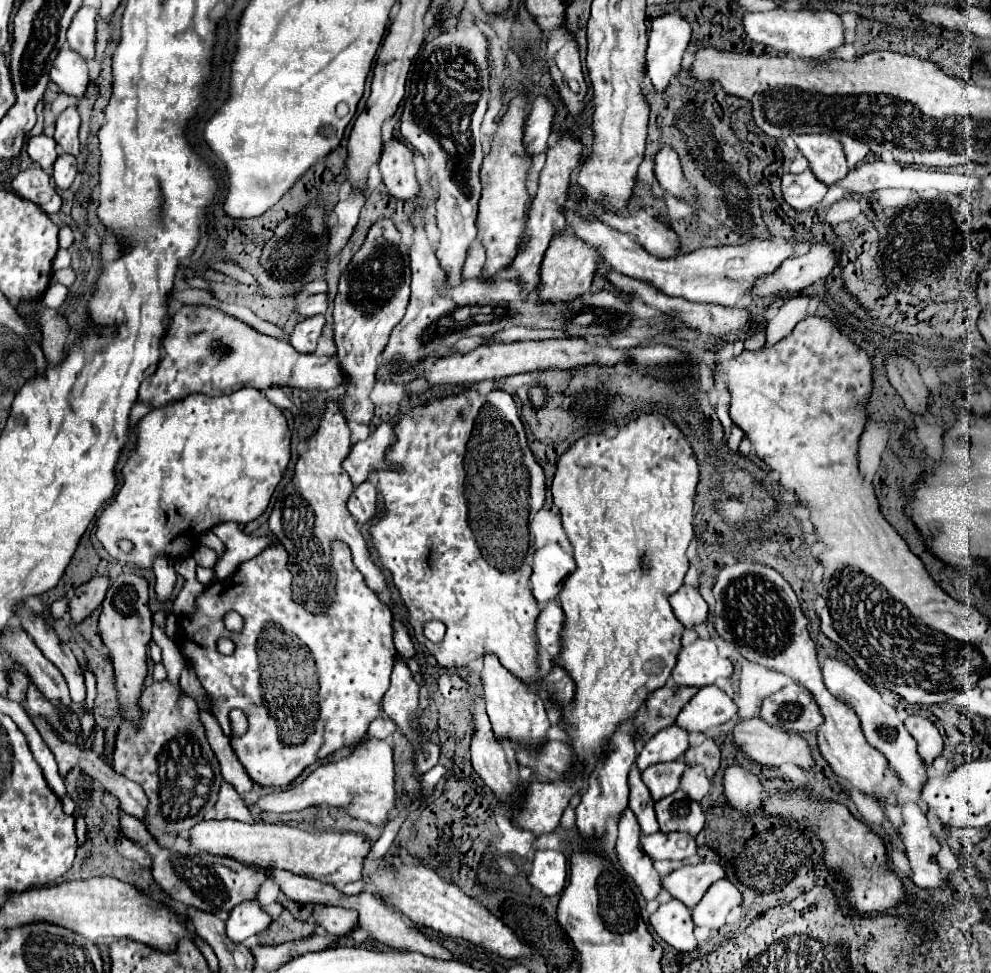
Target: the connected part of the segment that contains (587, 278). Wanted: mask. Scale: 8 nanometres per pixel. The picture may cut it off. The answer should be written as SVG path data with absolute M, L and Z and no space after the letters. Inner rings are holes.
M565 227L563 233L555 235L555 241L551 241L551 245L545 253L545 259L541 263L539 301L541 303L569 303L575 297L581 297L583 293L587 293L599 259L601 257L599 257L599 253L595 253L595 247L579 241L579 237L575 237L575 233L569 227Z

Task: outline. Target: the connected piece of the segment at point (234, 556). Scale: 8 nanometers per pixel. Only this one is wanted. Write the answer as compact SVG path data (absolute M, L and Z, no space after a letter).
M219 523L219 527L213 529L213 533L225 543L227 551L219 561L217 569L227 569L229 573L217 573L217 577L221 581L227 581L229 577L233 577L235 569L247 561L253 559L255 555L259 555L267 545L269 545L269 537L253 537L253 535L245 535L241 531L241 527L237 523Z

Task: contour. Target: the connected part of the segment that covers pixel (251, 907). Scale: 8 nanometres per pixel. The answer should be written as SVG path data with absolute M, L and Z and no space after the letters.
M257 899L239 903L227 921L227 935L229 939L235 939L235 943L243 943L251 935L259 935L273 923L273 917L263 911L263 907L257 903Z

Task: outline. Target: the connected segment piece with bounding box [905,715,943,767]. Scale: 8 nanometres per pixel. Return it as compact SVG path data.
M919 715L907 717L905 727L913 735L913 739L917 741L917 751L919 751L919 757L921 757L923 765L931 767L933 761L943 751L943 739L941 739L937 727L929 719L923 719Z

